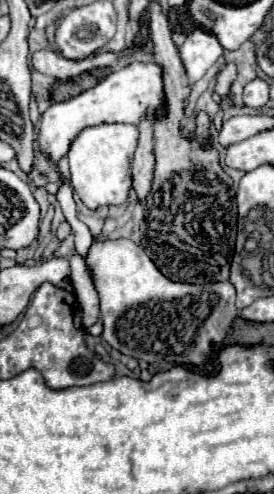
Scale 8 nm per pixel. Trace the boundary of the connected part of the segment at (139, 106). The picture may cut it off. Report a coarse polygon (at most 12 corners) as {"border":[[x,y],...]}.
{"border":[[133,62],[53,102],[37,142],[59,160],[87,126],[163,120],[163,66]]}

